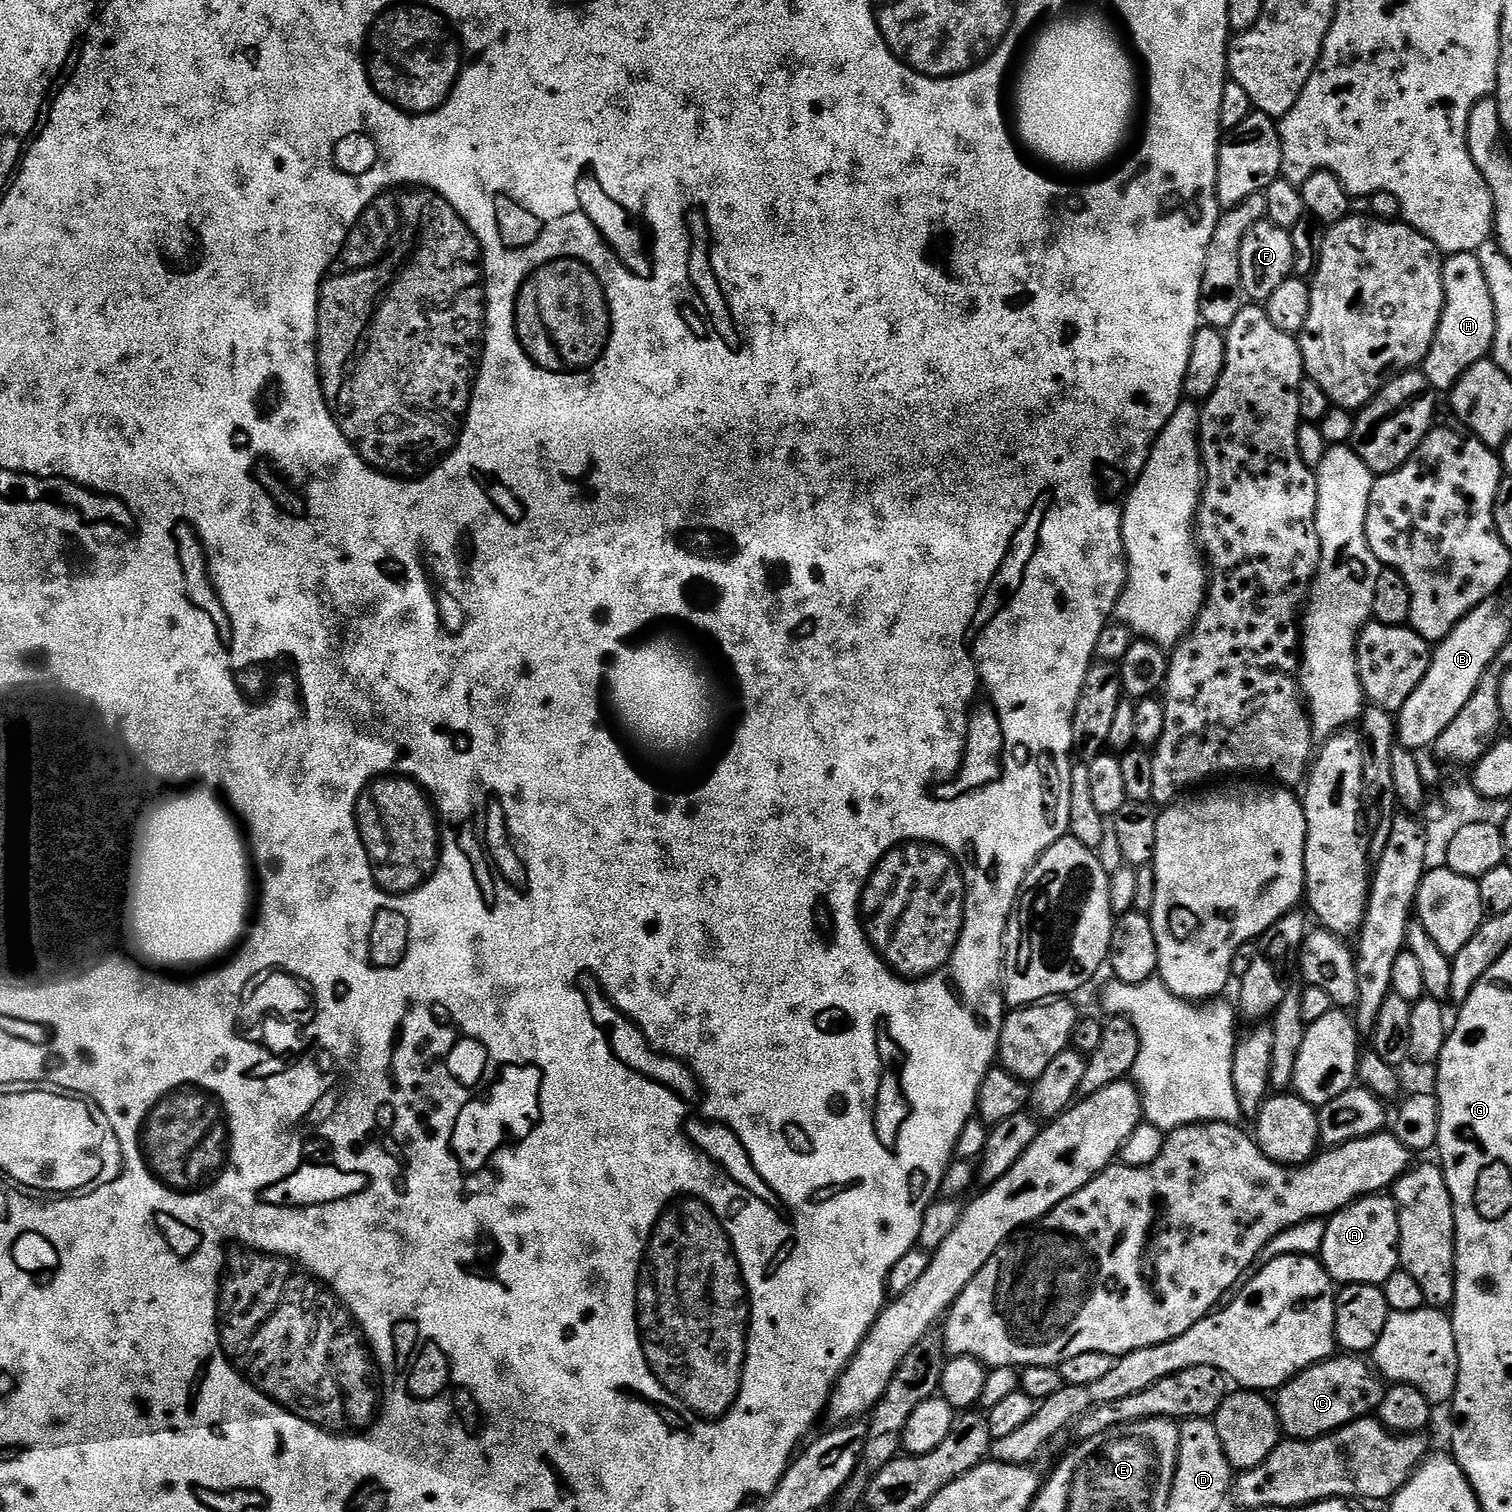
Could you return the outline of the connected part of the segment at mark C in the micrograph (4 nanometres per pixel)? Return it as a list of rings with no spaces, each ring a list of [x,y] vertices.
[[[1352,1354],[1333,1355],[1332,1359],[1324,1360],[1321,1364],[1316,1364],[1312,1368],[1298,1373],[1288,1384],[1279,1389],[1274,1396],[1274,1407],[1276,1419],[1280,1421],[1281,1429],[1289,1437],[1298,1440],[1314,1440],[1318,1436],[1327,1436],[1329,1432],[1334,1432],[1337,1428],[1343,1428],[1344,1425],[1351,1424],[1353,1420],[1375,1413],[1380,1406],[1382,1395],[1380,1384],[1382,1385],[1382,1380],[1367,1363],[1364,1365],[1360,1360],[1363,1359]]]

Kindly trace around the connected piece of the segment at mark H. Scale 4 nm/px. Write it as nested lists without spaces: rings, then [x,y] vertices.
[[[1454,252],[1444,260],[1444,309],[1442,318],[1438,322],[1438,330],[1434,334],[1434,342],[1426,354],[1422,365],[1424,377],[1437,393],[1451,393],[1453,386],[1474,366],[1485,359],[1492,351],[1494,334],[1496,333],[1496,315],[1494,302],[1490,294],[1490,286],[1486,286],[1486,274],[1482,274],[1482,262],[1479,255],[1474,252]]]

